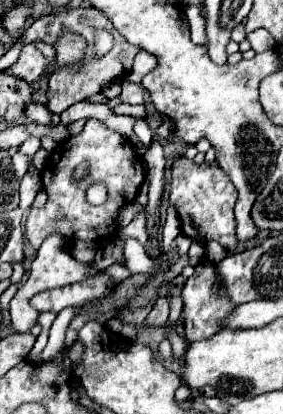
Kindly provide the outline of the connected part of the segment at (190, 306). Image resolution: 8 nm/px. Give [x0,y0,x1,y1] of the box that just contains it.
[180,262,236,344]

